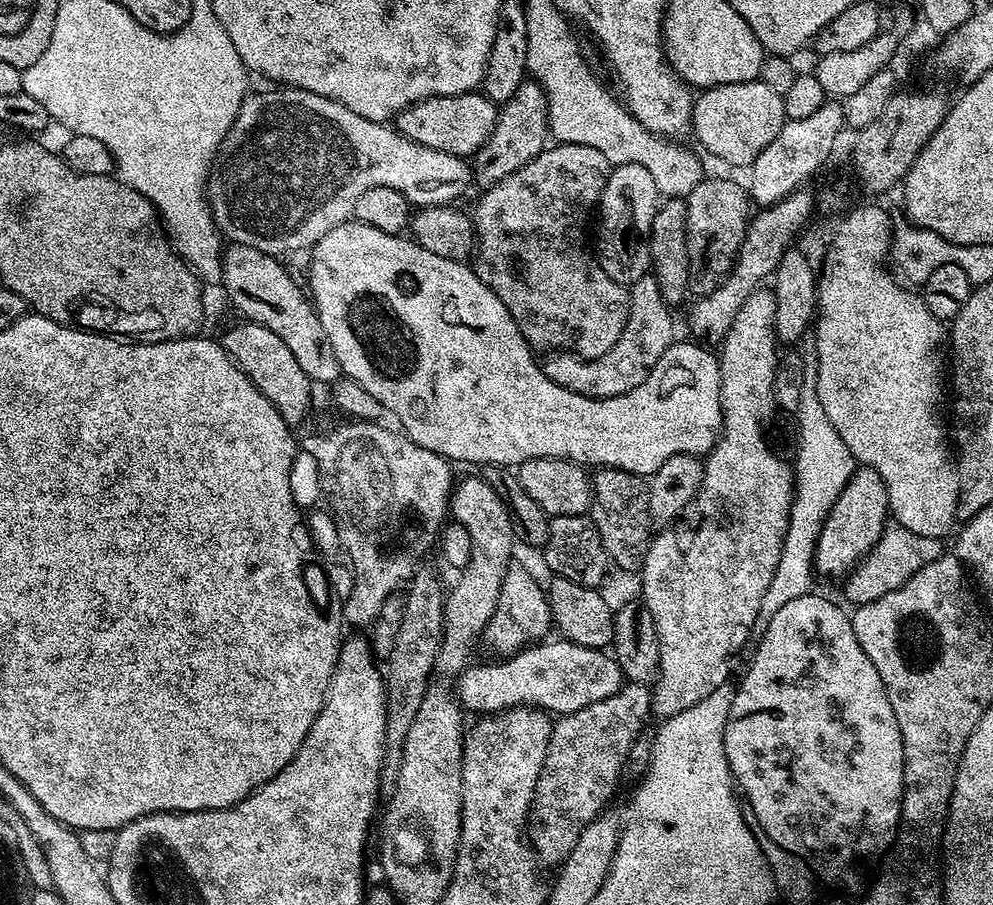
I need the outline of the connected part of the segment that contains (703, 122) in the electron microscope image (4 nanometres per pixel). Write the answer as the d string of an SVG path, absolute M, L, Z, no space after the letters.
M759 78L741 84L723 84L703 89L692 101L691 135L712 156L728 164L750 166L774 142L786 117L784 98L774 94Z

